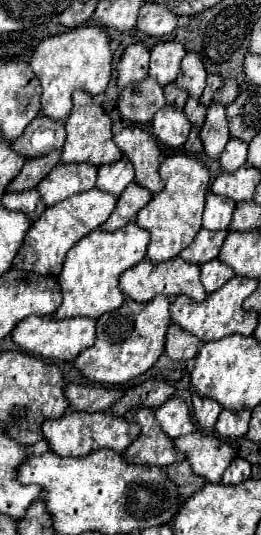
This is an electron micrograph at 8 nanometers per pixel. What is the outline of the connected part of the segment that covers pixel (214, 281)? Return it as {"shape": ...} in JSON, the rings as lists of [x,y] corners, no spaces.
{"shape":[[[212,259],[212,261],[206,261],[200,265],[200,281],[202,281],[206,293],[216,291],[218,287],[222,287],[232,277],[234,277],[234,271],[230,271],[218,259]]]}

